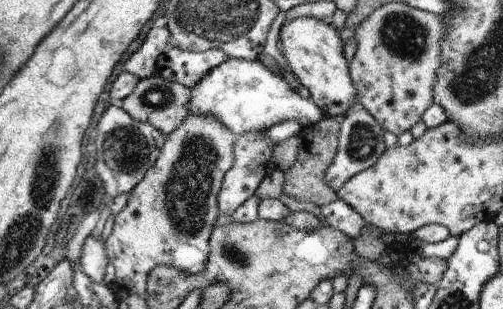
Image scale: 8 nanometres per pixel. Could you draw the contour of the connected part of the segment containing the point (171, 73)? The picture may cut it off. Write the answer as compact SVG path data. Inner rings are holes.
M172 44L157 62L155 73L193 90L203 75L207 75L211 69L215 69L228 59L221 49L191 52Z

